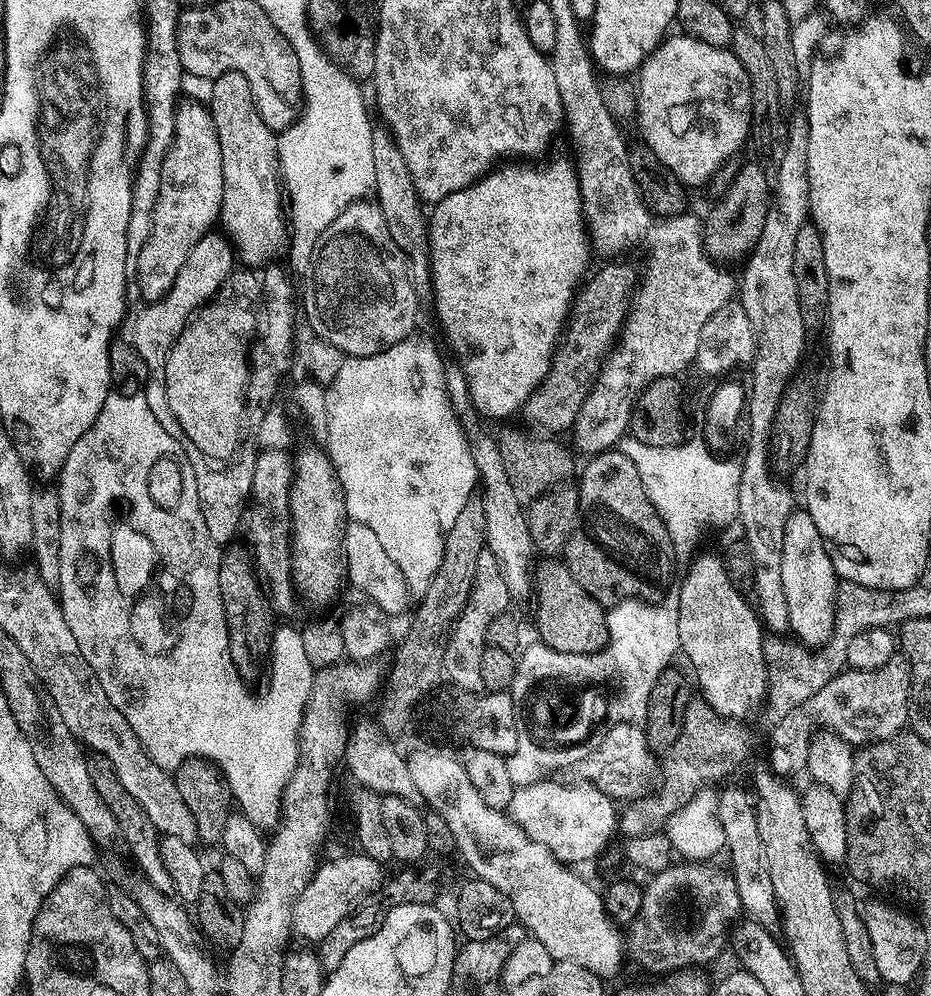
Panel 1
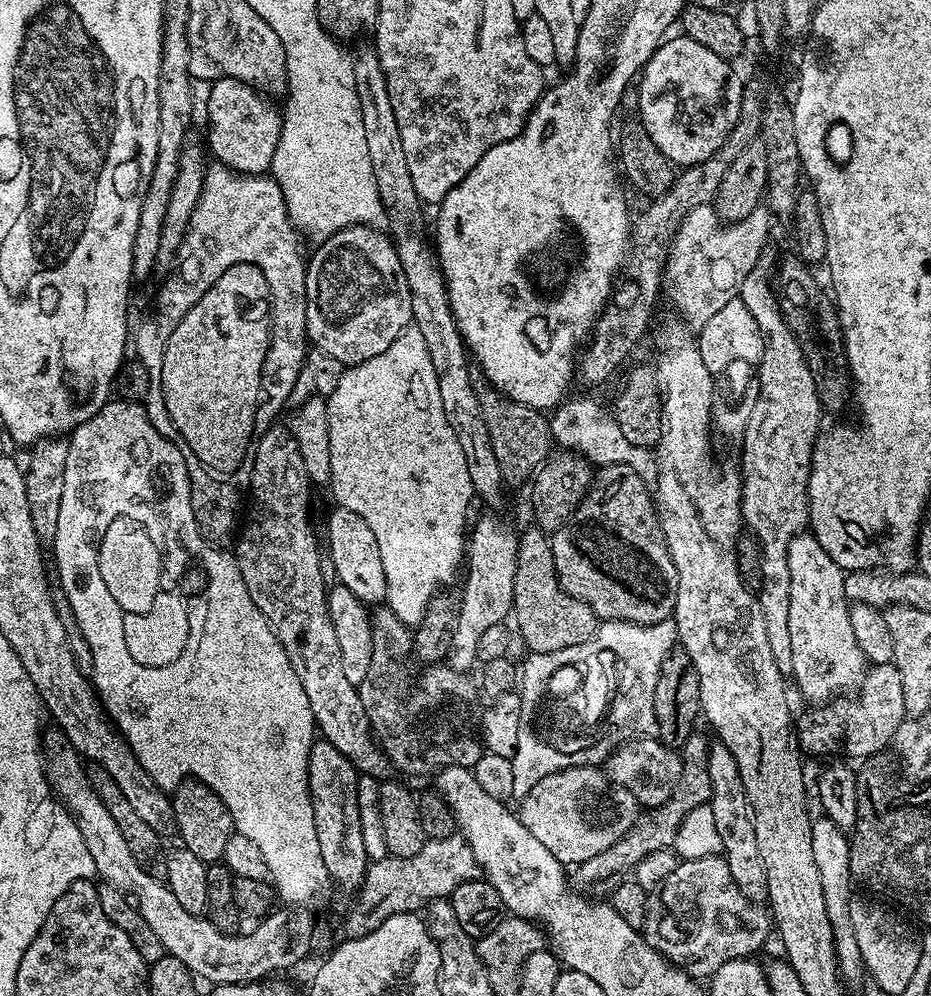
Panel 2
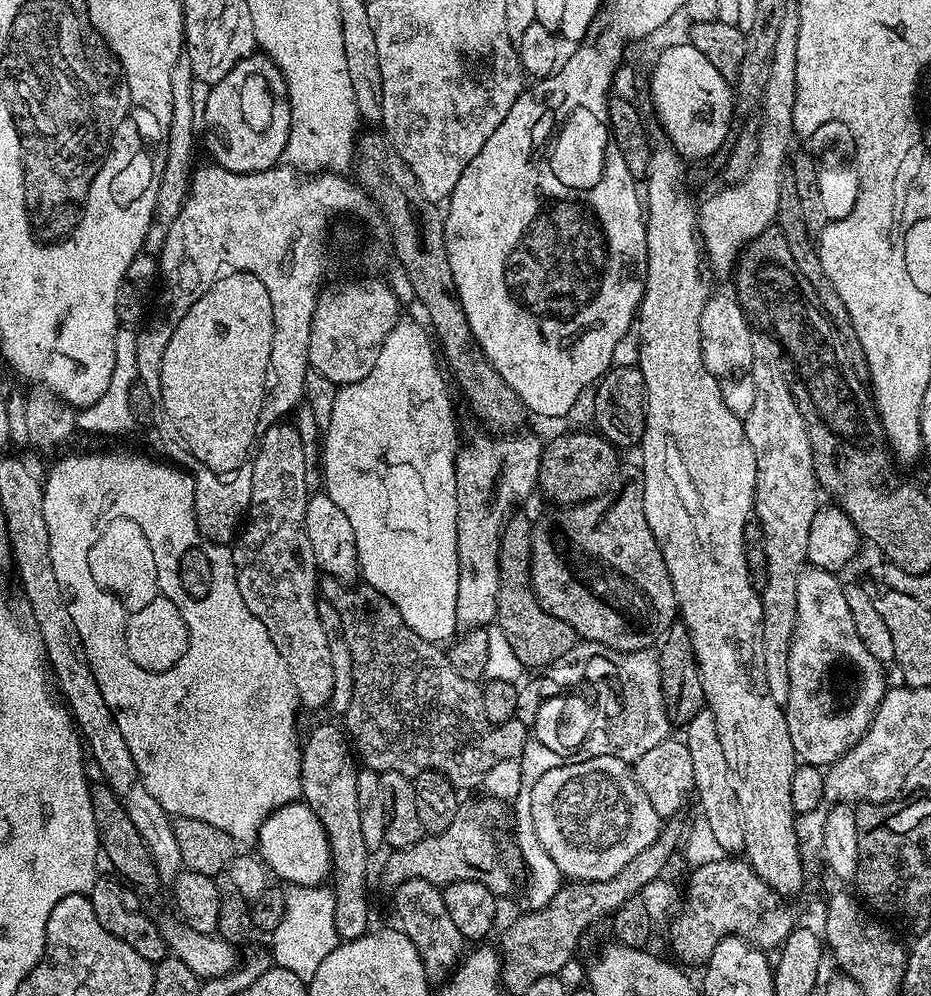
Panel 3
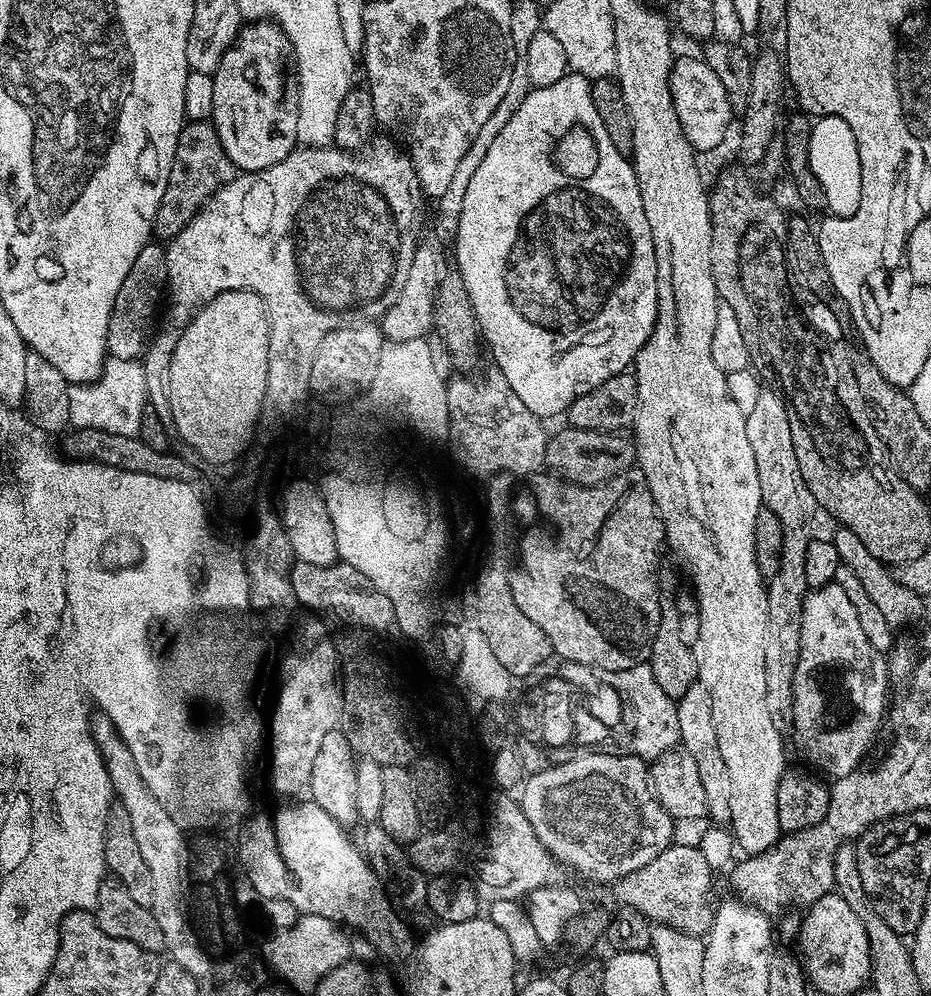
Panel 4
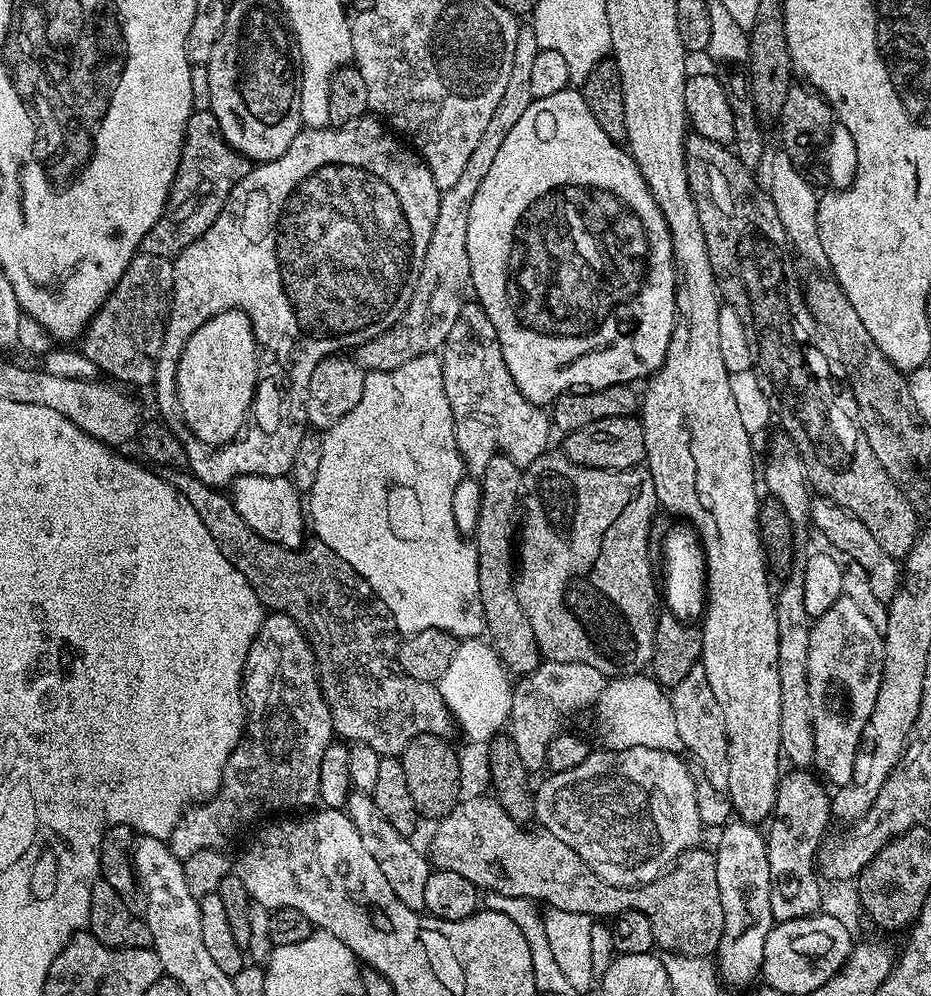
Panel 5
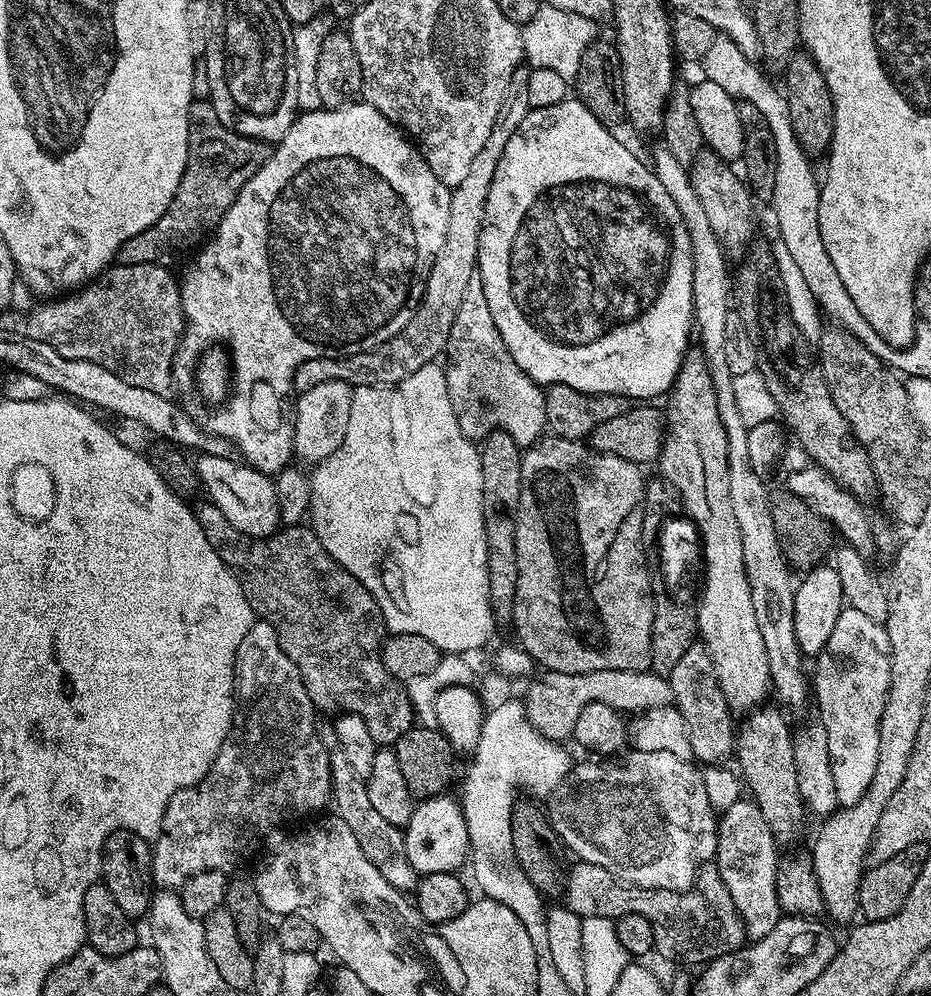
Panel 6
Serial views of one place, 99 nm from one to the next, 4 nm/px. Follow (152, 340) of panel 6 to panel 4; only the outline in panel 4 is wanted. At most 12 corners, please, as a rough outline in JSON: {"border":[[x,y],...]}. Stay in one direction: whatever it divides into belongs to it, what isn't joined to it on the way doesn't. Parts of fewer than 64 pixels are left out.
{"border":[[144,244],[108,319],[109,357],[134,360],[165,295],[165,249]]}

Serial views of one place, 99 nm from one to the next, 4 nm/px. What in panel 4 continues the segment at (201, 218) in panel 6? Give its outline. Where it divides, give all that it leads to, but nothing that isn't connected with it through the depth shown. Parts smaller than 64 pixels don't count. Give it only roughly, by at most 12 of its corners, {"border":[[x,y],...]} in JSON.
{"border":[[208,120],[178,134],[154,232],[175,238],[238,174]]}

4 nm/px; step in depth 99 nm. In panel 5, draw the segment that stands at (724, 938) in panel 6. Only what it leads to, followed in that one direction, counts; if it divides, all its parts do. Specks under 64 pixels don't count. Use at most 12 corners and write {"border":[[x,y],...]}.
{"border":[[461,799],[426,848],[485,893],[650,918],[665,953],[708,958],[724,929],[715,851],[620,888],[566,842]]}

